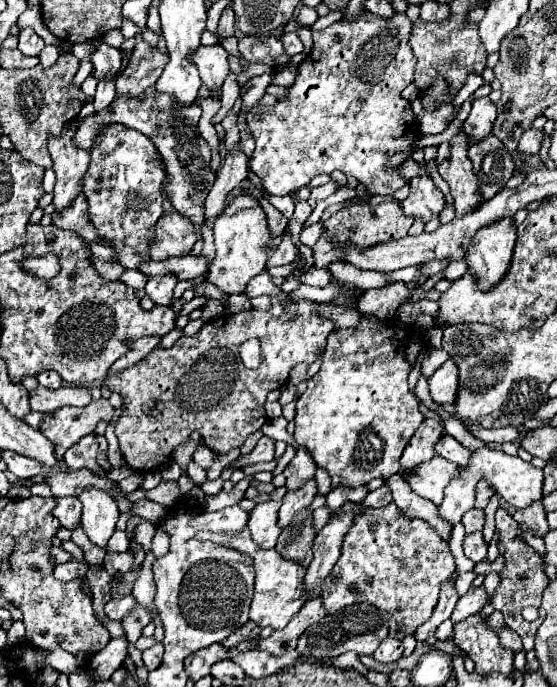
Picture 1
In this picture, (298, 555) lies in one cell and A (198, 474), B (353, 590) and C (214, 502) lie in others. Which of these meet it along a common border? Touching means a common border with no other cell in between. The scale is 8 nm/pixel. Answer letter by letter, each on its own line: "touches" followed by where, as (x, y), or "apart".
A: apart
B: apart
C: apart

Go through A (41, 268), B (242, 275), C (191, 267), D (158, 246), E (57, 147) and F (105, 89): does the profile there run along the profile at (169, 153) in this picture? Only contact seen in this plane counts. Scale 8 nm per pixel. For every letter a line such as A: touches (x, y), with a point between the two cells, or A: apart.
A: apart
B: touches (214, 243)
C: touches (206, 257)
D: touches (186, 217)
E: touches (73, 141)
F: touches (106, 107)

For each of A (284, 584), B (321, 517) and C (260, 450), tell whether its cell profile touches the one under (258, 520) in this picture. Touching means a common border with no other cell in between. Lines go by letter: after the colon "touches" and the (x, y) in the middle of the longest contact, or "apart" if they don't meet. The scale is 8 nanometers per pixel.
A: touches (255, 541)
B: apart
C: apart

